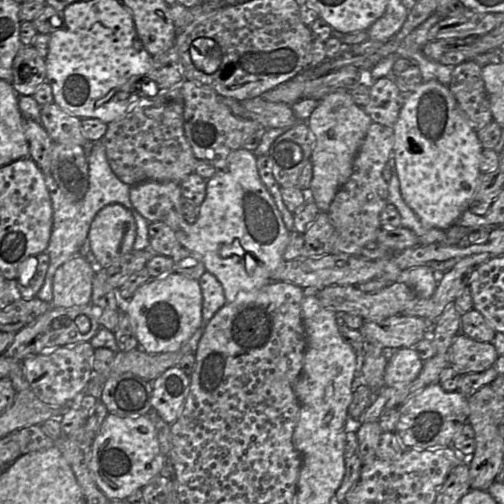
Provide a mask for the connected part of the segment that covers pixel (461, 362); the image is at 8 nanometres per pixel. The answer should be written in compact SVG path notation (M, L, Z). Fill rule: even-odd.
M460 332L452 343L449 357L450 365L466 375L494 366L499 356L492 342L478 342Z

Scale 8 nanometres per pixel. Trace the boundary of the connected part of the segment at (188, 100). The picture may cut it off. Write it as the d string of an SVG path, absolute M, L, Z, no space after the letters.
M188 79L179 86L184 99L184 134L197 160L209 163L217 170L222 169L229 155L241 148L246 137L255 132L265 133L266 129L257 121L235 116L211 88Z

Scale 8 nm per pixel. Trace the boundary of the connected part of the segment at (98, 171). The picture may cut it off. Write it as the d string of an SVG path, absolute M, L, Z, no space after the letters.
M101 140L96 141L91 145L91 148L87 153L87 159L89 188L84 198L80 201L72 202L68 200L53 179L52 175L45 175L45 183L49 191L53 209L52 232L46 250L50 262L44 283L37 294L37 297L45 302L52 303L53 279L57 269L76 255L85 255L89 257L89 252L87 250L89 229L97 213L106 205L114 203L121 204L131 212L136 222L137 231L133 251L149 249L149 222L133 207L129 197L131 186L123 183L112 171L106 156L105 146Z

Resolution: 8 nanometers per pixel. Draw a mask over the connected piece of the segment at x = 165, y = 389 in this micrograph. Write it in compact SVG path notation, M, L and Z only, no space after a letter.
M178 366L168 368L152 382L152 408L165 422L172 424L179 417L190 382L190 376Z

